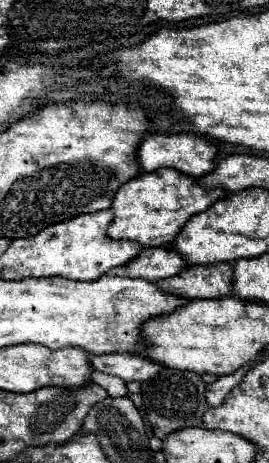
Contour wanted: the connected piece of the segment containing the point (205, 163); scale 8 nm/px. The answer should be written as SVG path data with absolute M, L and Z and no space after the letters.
M180 133L180 135L152 135L146 137L136 151L136 161L140 165L140 171L156 171L162 167L172 167L180 173L186 173L194 179L206 175L214 167L214 157L216 157L216 145L210 141L196 137L192 133Z

